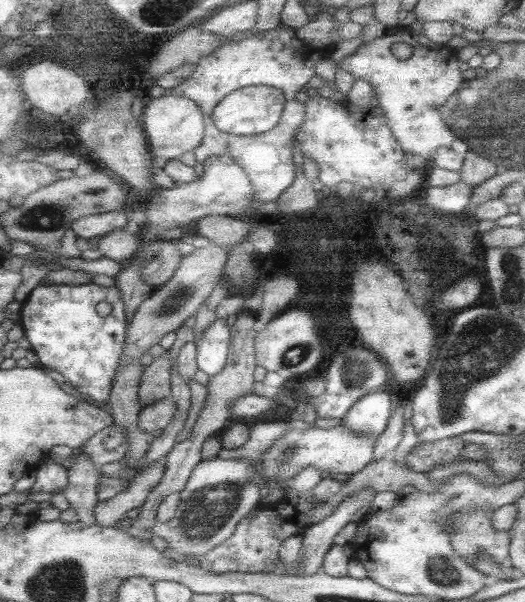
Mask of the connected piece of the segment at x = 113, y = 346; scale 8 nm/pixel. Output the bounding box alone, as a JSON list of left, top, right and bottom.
[17,282,126,403]

